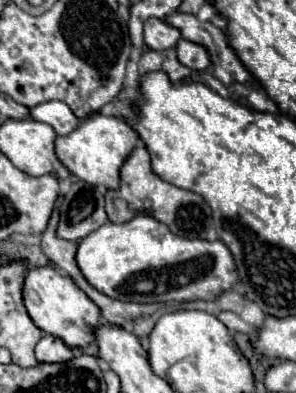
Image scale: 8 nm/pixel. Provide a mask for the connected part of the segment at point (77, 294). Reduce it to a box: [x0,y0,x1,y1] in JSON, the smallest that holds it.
[22,266,100,348]

